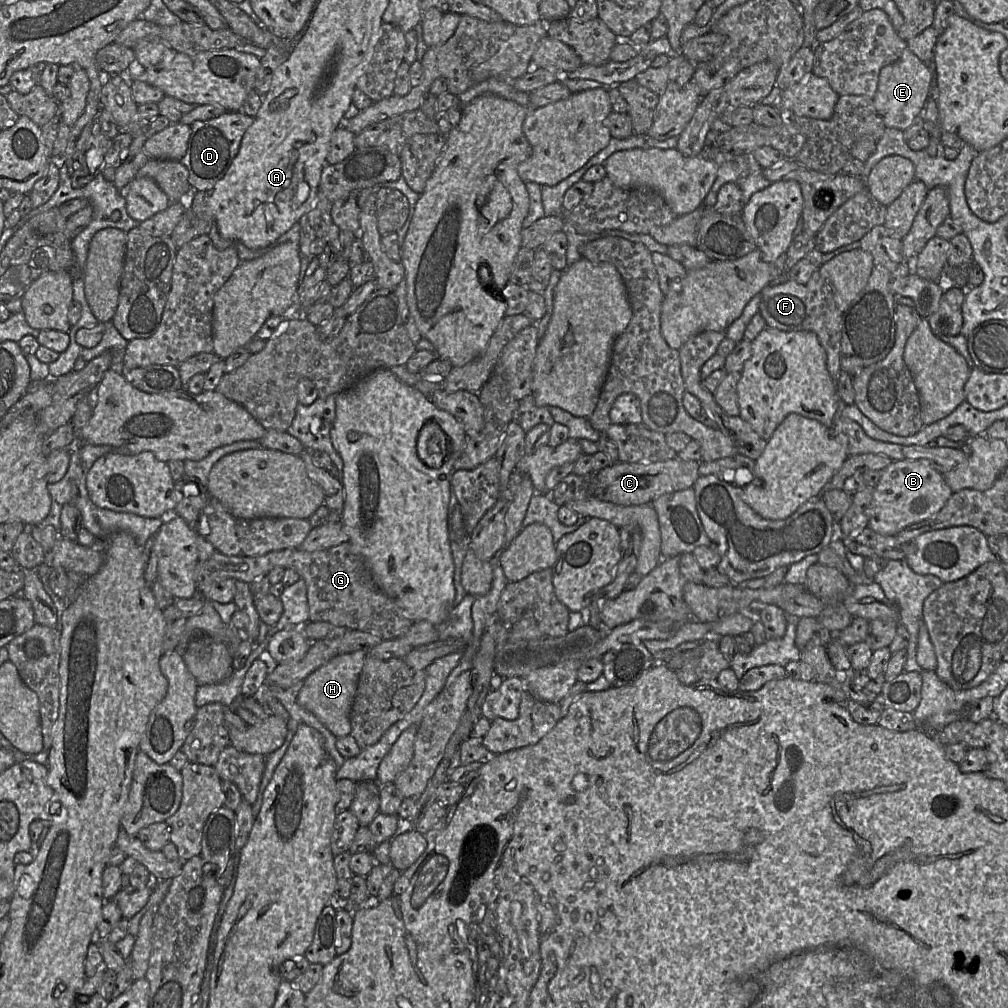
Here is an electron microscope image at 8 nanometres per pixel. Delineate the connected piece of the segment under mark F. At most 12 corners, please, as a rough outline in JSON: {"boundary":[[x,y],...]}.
{"boundary":[[816,270],[810,280],[768,285],[766,325],[814,332],[836,383],[843,313]]}

